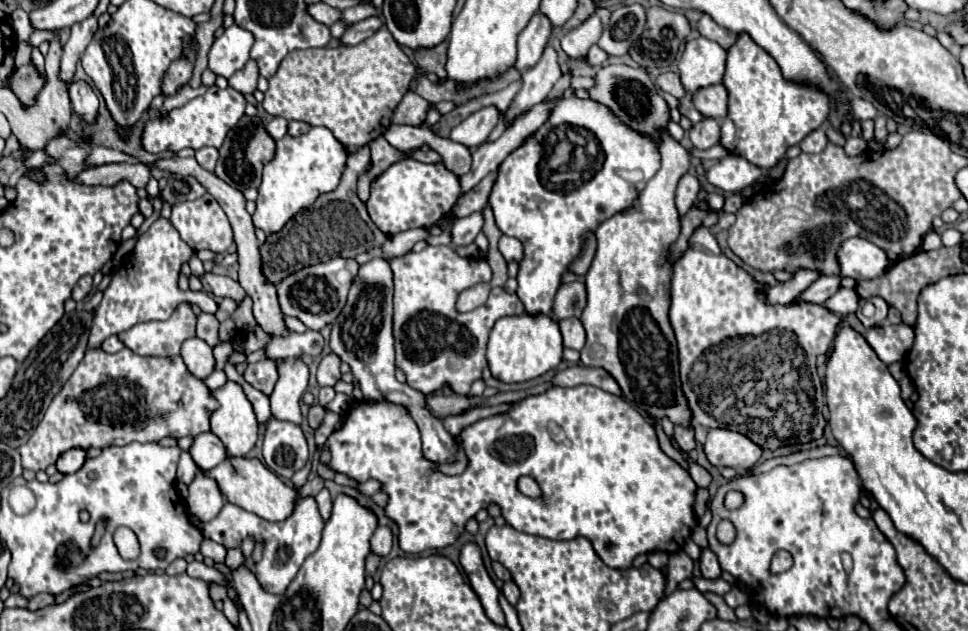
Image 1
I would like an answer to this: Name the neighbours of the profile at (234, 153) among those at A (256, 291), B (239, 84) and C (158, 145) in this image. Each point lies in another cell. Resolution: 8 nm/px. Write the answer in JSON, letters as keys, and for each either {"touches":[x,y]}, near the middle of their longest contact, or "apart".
{"A":{"touches":[227,182]},"B":"apart","C":{"touches":[230,131]}}

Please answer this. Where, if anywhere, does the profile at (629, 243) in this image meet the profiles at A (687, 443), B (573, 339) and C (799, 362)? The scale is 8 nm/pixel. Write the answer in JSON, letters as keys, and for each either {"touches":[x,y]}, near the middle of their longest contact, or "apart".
{"A":{"touches":[683,424]},"B":{"touches":[584,333]},"C":{"touches":[676,347]}}

